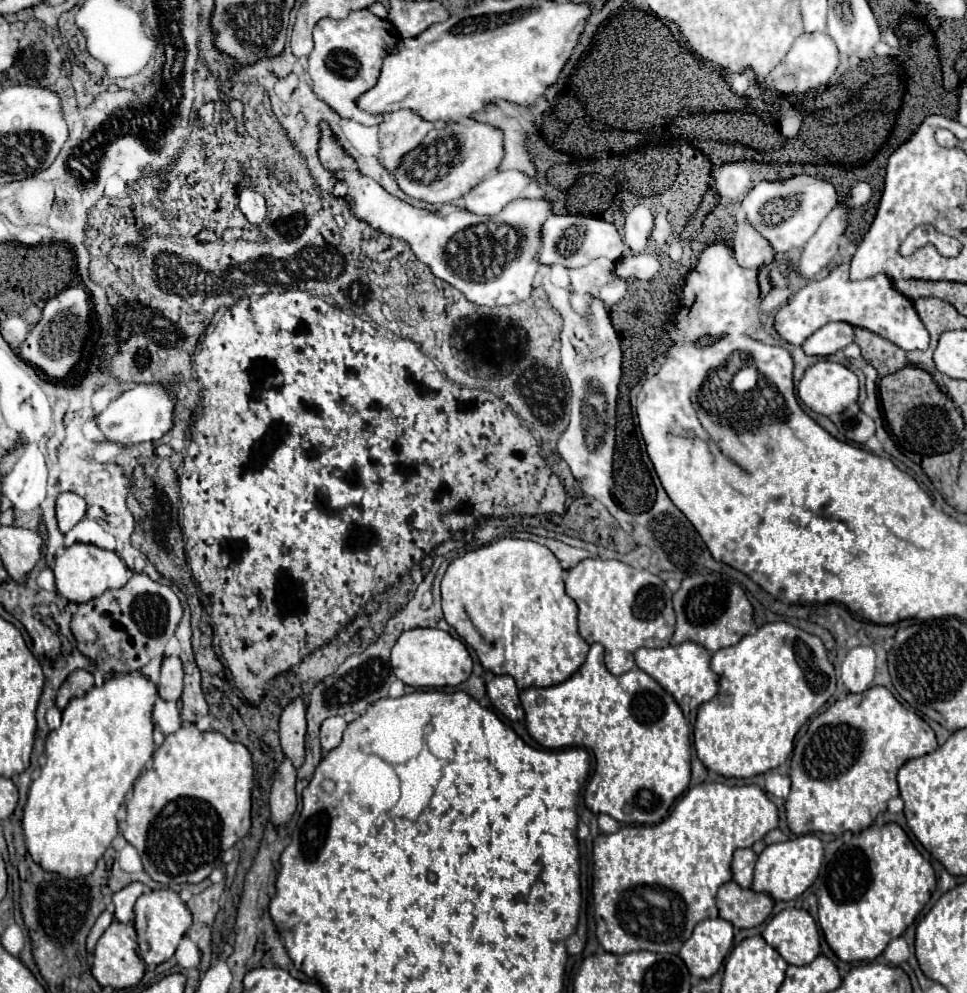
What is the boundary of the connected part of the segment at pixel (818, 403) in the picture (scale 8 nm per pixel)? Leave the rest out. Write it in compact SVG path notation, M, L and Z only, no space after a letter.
M821 359L811 365L797 387L801 401L821 415L841 413L859 397L859 381L845 365Z

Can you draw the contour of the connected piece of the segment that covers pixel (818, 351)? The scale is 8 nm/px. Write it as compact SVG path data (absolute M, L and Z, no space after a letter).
M827 323L821 329L817 329L805 343L803 351L807 355L833 355L847 345L851 345L855 339L855 327L849 323Z

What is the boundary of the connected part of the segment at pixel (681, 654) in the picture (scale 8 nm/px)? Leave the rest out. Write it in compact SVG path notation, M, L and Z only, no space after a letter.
M691 641L677 645L677 647L663 647L663 649L645 649L643 647L643 649L637 649L635 663L639 665L639 669L649 673L667 693L671 693L677 703L683 703L683 699L685 699L685 703L689 703L691 717L695 715L699 705L711 701L717 695L719 677L709 667L711 653L707 649L703 649L701 645L691 643Z

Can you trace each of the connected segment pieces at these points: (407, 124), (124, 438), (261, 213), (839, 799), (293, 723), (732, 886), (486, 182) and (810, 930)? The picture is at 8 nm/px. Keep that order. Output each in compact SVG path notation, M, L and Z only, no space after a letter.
M411 111L385 115L383 121L379 123L379 133L377 133L381 147L379 149L381 167L393 173L401 165L403 157L411 153L417 145L421 145L421 141L433 127L435 127L433 123L423 121L419 115Z
M135 385L119 395L107 409L97 415L97 425L109 443L117 443L123 447L133 447L143 441L157 441L171 429L171 411L173 411L173 395L165 391L163 385Z
M243 189L239 193L239 209L249 219L249 223L253 223L255 227L259 227L265 221L265 215L267 215L265 201L263 201L261 195L257 195L257 193L249 191L249 189Z
M869 687L867 691L857 693L857 695L849 693L847 697L835 701L829 709L825 709L823 713L819 713L819 715L811 721L807 733L797 741L797 745L795 745L795 749L793 749L791 773L789 773L789 775L791 775L791 793L789 793L787 803L785 803L789 829L791 829L795 835L803 835L803 833L833 833L833 835L841 835L841 833L845 833L845 831L851 831L851 833L855 833L855 835L861 833L863 829L867 829L867 827L873 825L873 821L877 819L879 813L885 813L885 811L887 811L887 801L899 795L899 787L897 787L897 781L895 781L899 767L901 767L907 759L927 755L927 753L935 751L937 747L939 747L939 745L937 745L937 739L935 739L933 729L931 729L917 713L905 709L905 707L893 697L893 693L891 693L889 689L885 689L885 687Z
M297 697L285 707L285 711L281 713L281 721L279 721L281 747L295 767L301 767L303 757L305 757L305 749L303 749L305 729L307 729L305 713L307 713L307 707L303 699Z
M729 881L717 891L717 909L719 917L731 921L735 927L751 929L769 917L773 899L753 889L741 889L735 881Z
M499 171L487 179L483 179L477 187L473 187L461 201L461 205L479 215L495 215L509 201L521 197L521 193L531 183L531 177L523 171Z
M785 909L775 915L763 939L791 965L809 965L819 955L819 931L805 909Z

